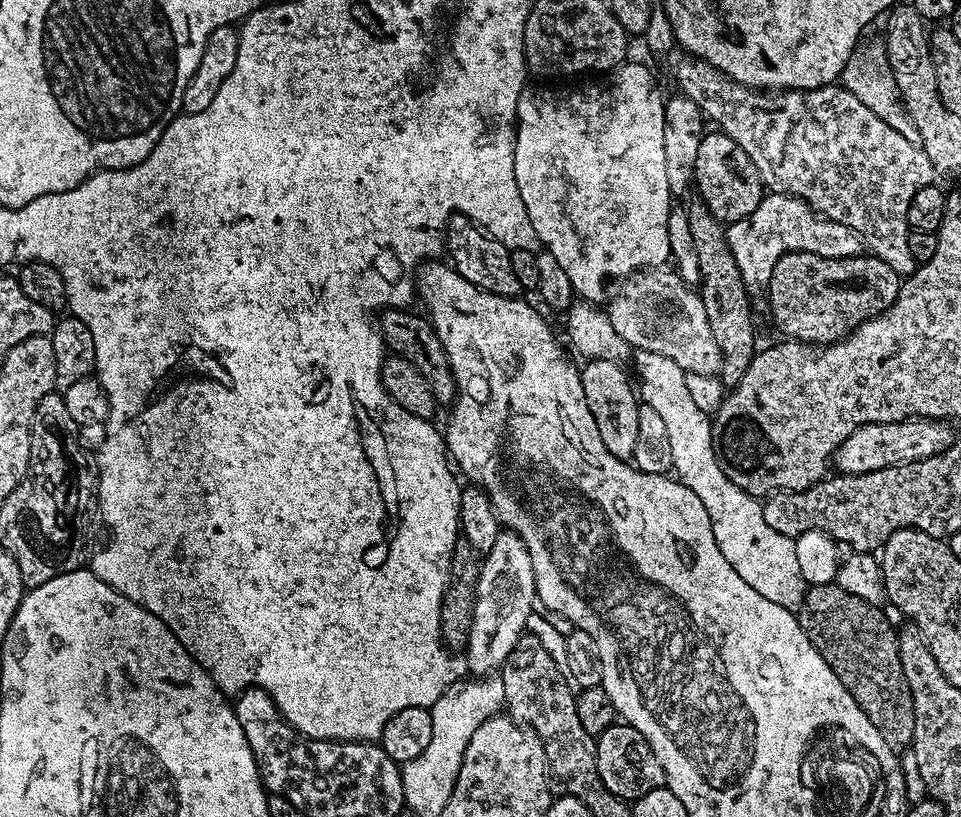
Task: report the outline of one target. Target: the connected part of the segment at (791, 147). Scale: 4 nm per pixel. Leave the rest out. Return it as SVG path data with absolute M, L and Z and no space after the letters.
M687 54L681 57L676 64L679 91L686 99L696 103L703 115L716 123L713 125L719 131L734 138L734 142L746 150L746 158L754 162L760 181L769 193L805 200L827 220L837 220L842 222L842 226L850 226L850 230L862 237L867 251L886 262L886 266L893 268L897 276L903 278L916 271L918 265L908 245L910 202L914 194L922 190L922 186L937 179L934 166L921 146L914 145L893 126L887 125L878 114L839 83L821 88L787 90L748 88L739 84L734 77L727 76L723 70L710 66L705 60Z

